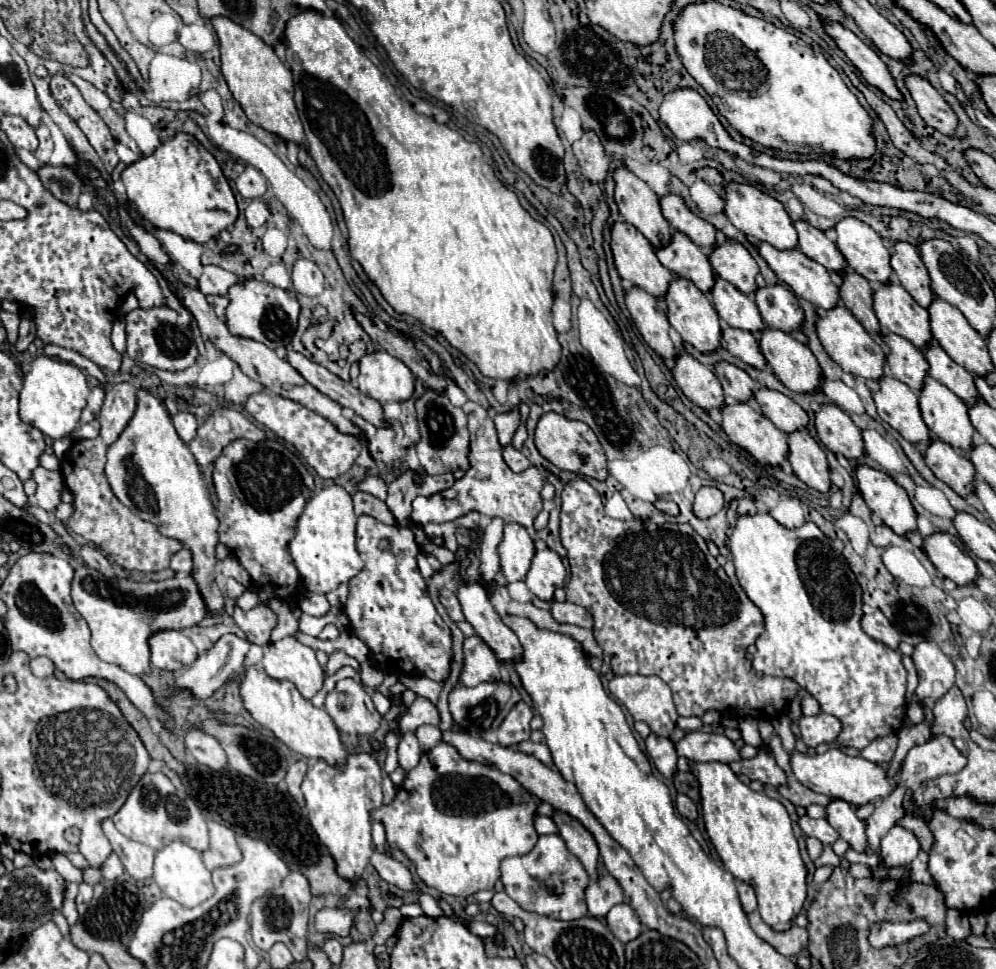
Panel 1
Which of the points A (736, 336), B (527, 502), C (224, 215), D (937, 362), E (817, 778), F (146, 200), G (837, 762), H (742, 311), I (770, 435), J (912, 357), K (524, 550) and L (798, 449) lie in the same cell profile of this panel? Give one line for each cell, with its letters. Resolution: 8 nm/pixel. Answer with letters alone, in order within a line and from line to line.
A
B
C F
D
E G
H
I
J
K
L

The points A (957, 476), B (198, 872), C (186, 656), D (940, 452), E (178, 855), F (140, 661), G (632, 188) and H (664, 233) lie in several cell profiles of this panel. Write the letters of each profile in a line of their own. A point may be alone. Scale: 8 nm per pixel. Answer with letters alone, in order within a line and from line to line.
A D
B E
C
F
G H

